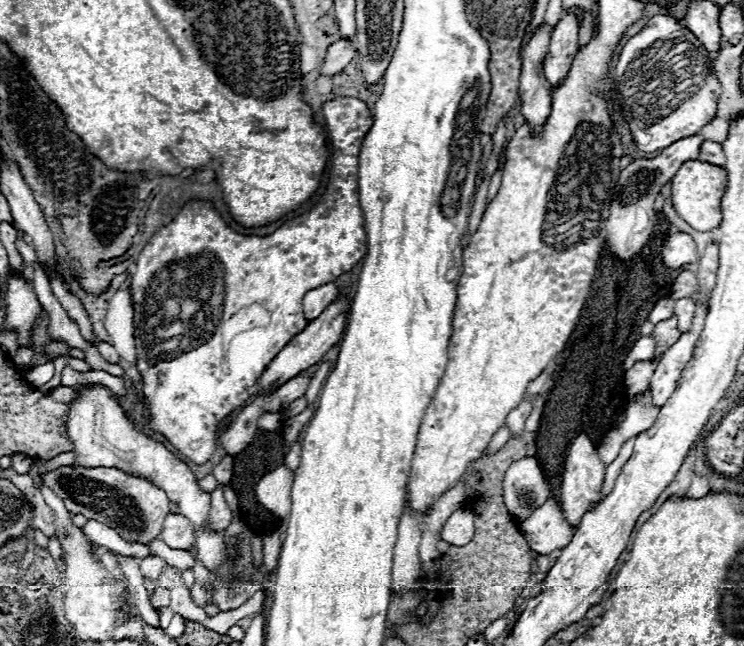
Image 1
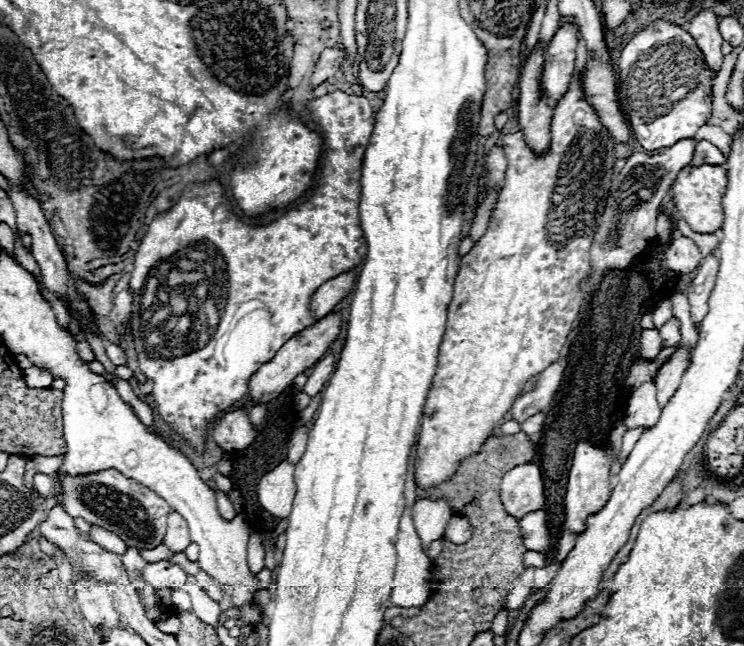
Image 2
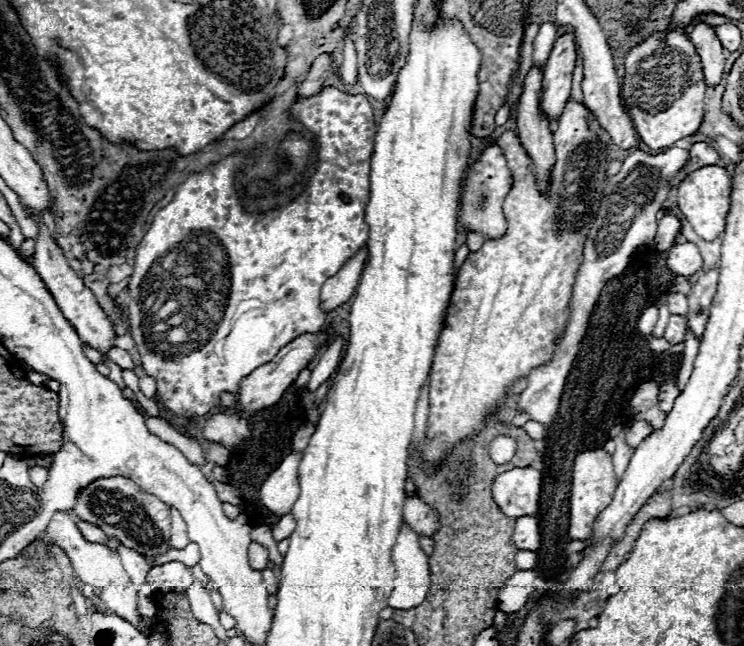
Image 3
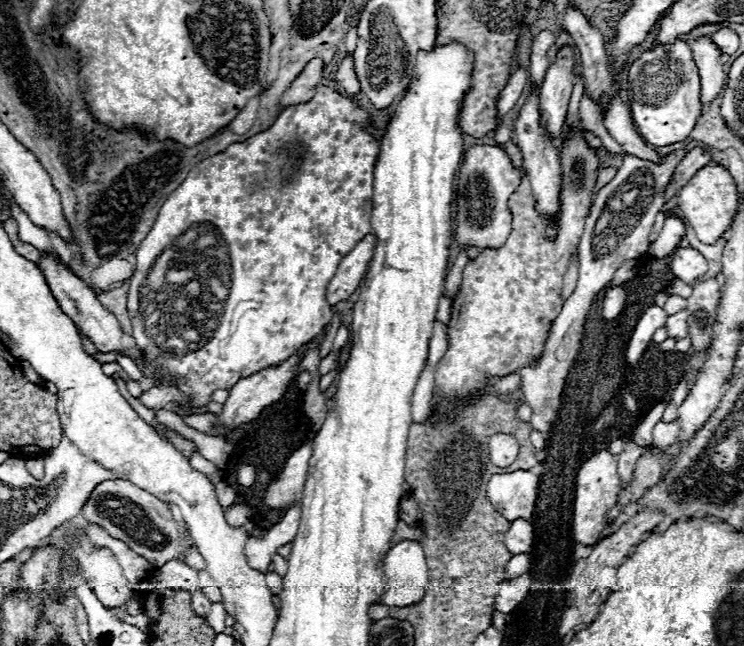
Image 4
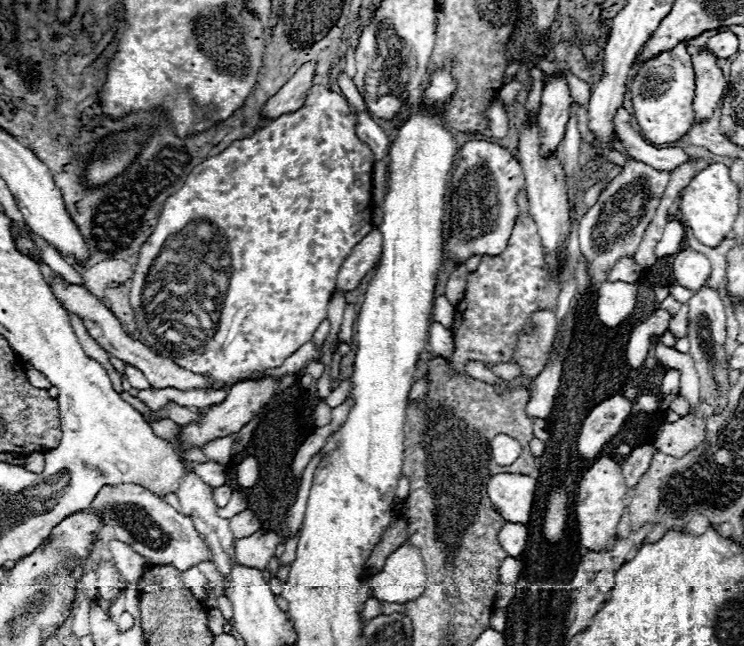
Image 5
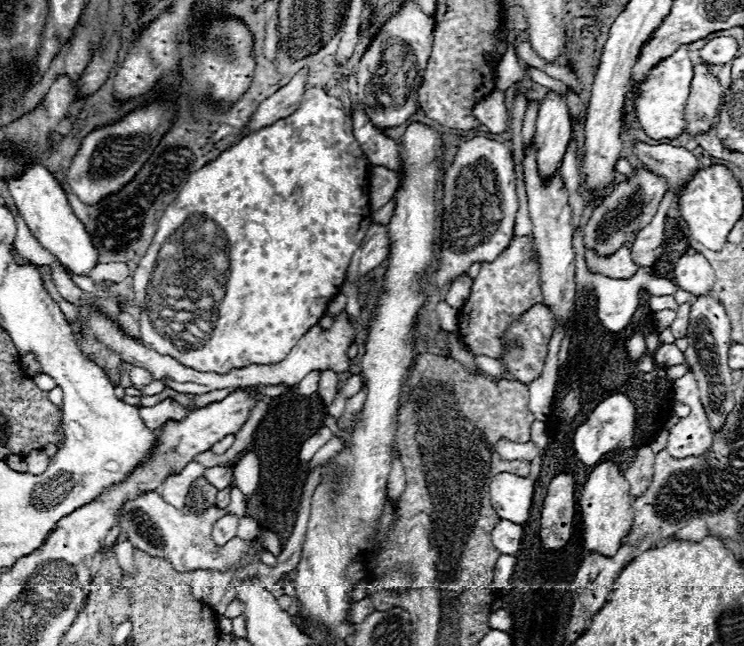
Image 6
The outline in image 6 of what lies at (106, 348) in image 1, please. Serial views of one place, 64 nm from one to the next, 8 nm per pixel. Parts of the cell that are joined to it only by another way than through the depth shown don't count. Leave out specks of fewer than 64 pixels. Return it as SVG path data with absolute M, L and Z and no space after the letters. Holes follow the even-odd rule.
M132 368L132 370L130 370L130 380L132 380L134 388L142 388L142 386L146 386L146 384L150 384L150 382L152 382L152 376L150 376L150 372L148 372L148 370Z

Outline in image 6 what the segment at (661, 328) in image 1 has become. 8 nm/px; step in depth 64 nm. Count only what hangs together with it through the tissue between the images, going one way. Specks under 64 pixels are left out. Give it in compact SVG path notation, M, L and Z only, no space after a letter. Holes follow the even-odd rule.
M690 302L682 304L676 312L676 320L672 322L670 330L674 334L674 338L684 338L688 332L688 316L690 316Z

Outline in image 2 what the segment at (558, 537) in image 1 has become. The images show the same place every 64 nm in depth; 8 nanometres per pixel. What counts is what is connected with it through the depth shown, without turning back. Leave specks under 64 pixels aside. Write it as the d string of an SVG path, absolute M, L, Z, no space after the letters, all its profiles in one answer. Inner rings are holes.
M536 510L518 520L518 530L526 550L544 552L550 548L550 530L546 526L546 512Z

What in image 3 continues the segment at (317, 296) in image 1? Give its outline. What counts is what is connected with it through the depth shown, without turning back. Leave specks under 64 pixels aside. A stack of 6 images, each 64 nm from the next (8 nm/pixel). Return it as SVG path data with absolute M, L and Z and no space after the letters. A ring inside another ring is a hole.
M364 246L362 250L358 250L358 254L354 254L342 266L342 270L338 270L338 274L334 274L332 278L328 278L324 282L320 298L322 298L322 308L326 312L338 308L340 304L348 302L354 296L356 286L358 286L360 276L362 276L362 270L364 270L366 258L368 258L368 246Z

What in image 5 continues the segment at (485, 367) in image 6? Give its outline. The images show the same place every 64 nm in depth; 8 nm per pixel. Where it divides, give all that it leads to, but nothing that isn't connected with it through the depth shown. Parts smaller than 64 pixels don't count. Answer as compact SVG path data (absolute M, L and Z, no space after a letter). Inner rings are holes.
M496 364L496 366L488 366L488 370L492 370L494 376L508 380L508 376L520 376L520 370L514 364Z

